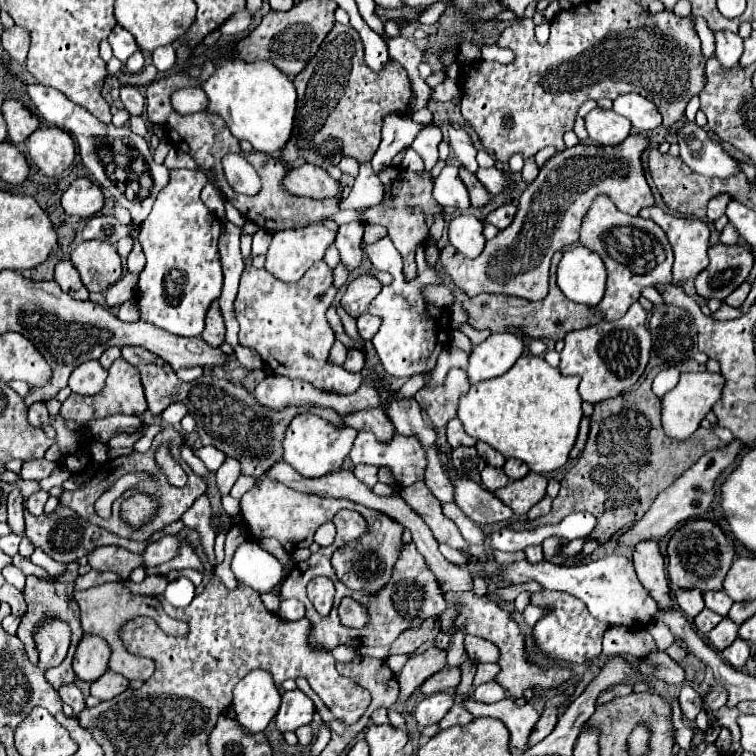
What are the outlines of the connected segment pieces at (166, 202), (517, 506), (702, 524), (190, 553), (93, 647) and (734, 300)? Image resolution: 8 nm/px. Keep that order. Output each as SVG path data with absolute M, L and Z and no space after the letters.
M173 169L169 185L159 193L139 235L147 257L137 291L141 319L181 337L199 337L207 309L221 295L223 285L217 253L221 221L199 199L205 183L207 177L199 171Z
M529 473L523 479L511 481L507 487L497 489L493 495L501 499L507 507L513 509L515 515L525 515L535 503L539 503L545 497L547 479L537 473Z
M695 519L685 523L681 529L677 529L669 541L667 549L667 573L673 583L673 587L685 587L685 589L699 589L699 591L713 591L723 589L723 579L733 563L733 543L725 537L725 533L719 529L717 523L709 519Z
M183 543L183 545L179 545L177 557L173 557L173 561L157 565L157 567L145 567L145 571L147 571L147 575L167 575L169 571L181 571L181 569L187 569L187 567L203 571L203 563L197 557L197 553L193 551L193 547Z
M85 635L73 657L73 671L81 681L97 681L107 671L109 645L95 635Z
M743 283L743 285L739 285L727 299L725 299L725 303L727 305L731 305L731 307L741 307L741 303L745 301L745 297L747 297L747 293L749 293L749 283Z

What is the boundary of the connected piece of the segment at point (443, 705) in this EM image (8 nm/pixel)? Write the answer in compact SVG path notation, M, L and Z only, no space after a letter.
M433 693L425 697L417 707L415 707L415 719L419 727L435 725L443 719L443 715L453 707L453 695L451 693Z

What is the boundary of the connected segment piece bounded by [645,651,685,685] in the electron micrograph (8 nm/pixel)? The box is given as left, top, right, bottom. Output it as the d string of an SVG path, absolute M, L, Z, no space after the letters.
M661 651L649 653L645 657L645 661L653 661L653 665L657 665L657 673L653 673L655 679L661 679L661 681L665 681L669 685L683 683L683 679L685 679L683 669L667 653L661 653Z

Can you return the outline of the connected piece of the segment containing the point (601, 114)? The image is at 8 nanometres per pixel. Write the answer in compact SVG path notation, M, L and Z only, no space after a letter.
M595 107L585 117L585 127L589 137L599 145L619 145L631 131L631 123L617 115L613 109Z

